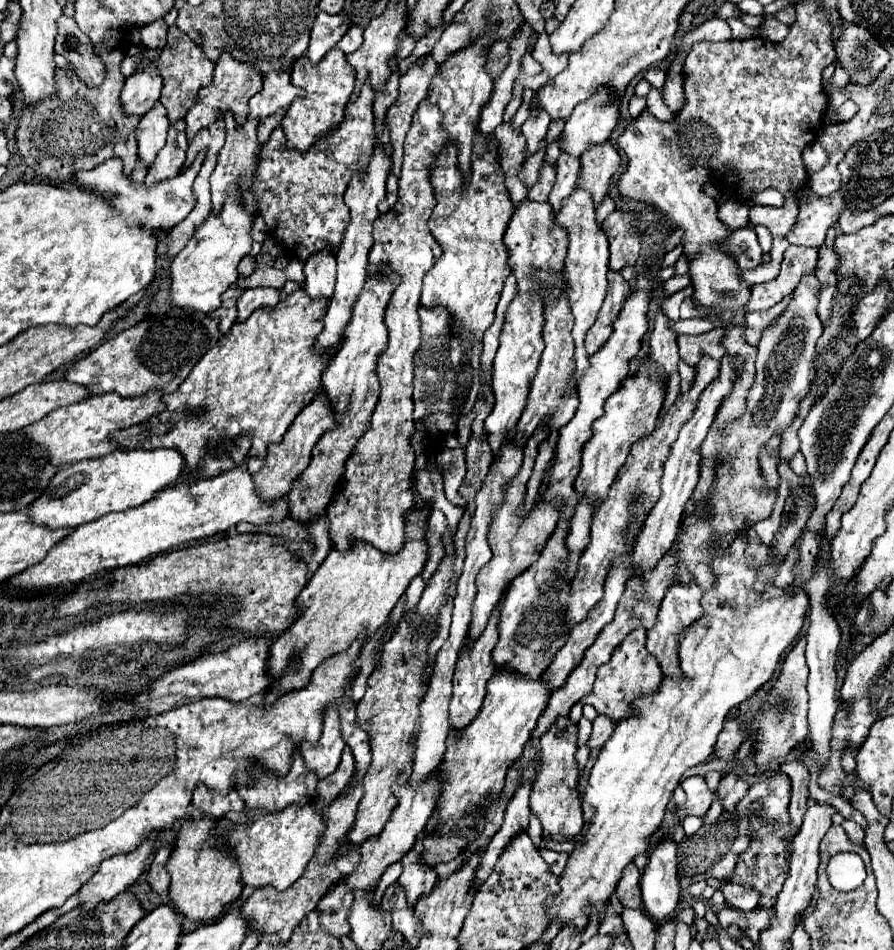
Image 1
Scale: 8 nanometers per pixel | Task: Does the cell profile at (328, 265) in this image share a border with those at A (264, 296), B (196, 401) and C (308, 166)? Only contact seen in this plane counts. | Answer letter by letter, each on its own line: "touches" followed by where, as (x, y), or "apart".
A: apart
B: touches (311, 296)
C: touches (321, 249)

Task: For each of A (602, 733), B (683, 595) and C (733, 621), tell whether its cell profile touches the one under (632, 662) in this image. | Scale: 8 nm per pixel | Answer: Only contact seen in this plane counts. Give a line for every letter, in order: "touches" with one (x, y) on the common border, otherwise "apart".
A: touches (607, 717)
B: touches (653, 655)
C: touches (637, 699)

